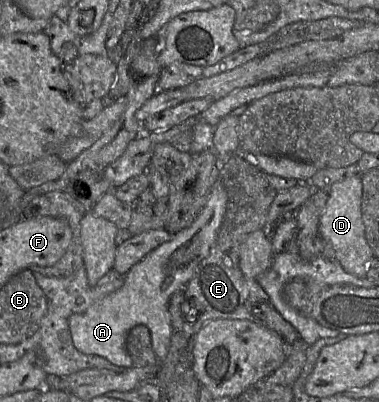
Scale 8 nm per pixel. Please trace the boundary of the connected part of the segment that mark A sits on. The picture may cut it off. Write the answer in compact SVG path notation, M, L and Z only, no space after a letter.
M220 178L215 182L210 198L201 210L192 225L173 238L161 244L147 254L140 262L135 264L125 274L123 285L116 291L109 293L91 305L84 313L72 314L69 317L69 328L74 346L86 355L100 356L114 365L126 368L133 367L132 359L128 354L125 343L129 331L137 325L145 325L151 334L152 349L158 361L166 358L172 335L171 315L169 312L169 299L173 293L185 287L192 279L197 267L203 259L209 256L211 248L217 245L218 232L222 226L227 206L227 193Z

